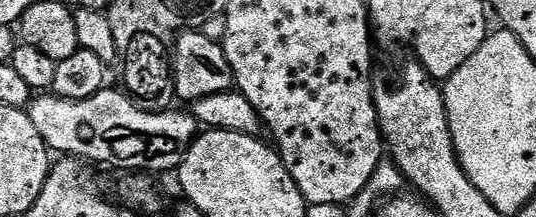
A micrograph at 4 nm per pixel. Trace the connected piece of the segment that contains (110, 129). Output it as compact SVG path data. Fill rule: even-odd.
M105 87L97 95L84 101L70 101L54 95L39 95L29 106L31 122L37 127L37 135L47 144L48 150L59 155L77 157L84 162L104 161L107 165L116 165L123 171L146 171L148 174L167 173L178 170L191 144L201 132L201 126L190 112L167 113L171 111L152 111L147 107L140 107L126 92Z

